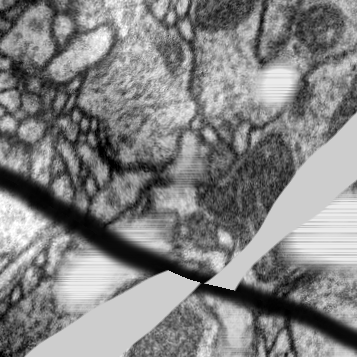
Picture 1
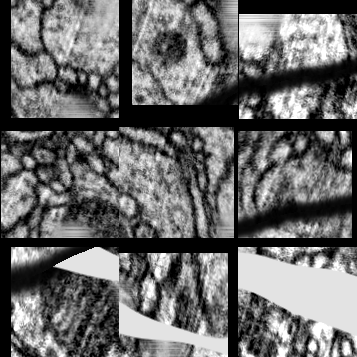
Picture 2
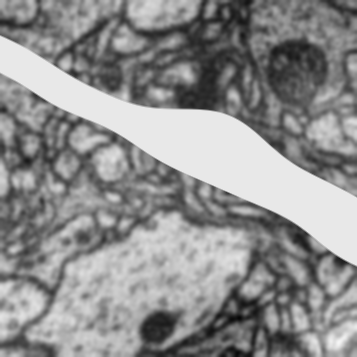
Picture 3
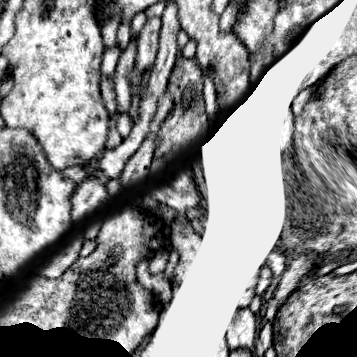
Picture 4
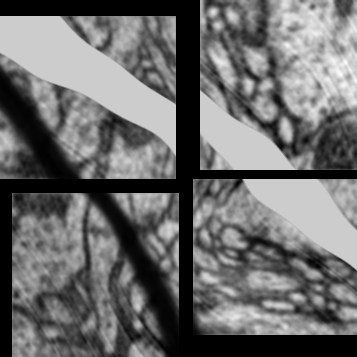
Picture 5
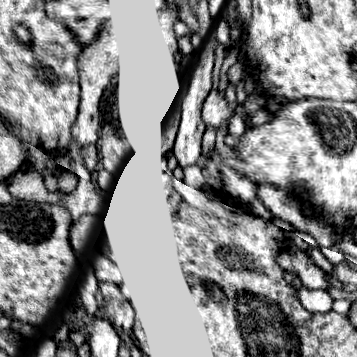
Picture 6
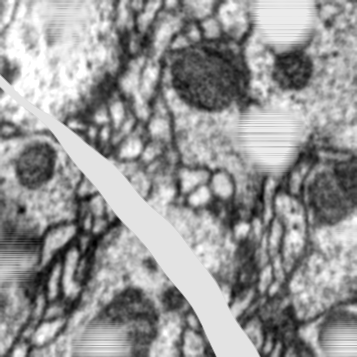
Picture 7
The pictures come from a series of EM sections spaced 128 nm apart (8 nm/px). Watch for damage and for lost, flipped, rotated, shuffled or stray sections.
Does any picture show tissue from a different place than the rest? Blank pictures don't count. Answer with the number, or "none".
3

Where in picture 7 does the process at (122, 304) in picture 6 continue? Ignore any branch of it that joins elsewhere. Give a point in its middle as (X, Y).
(193, 344)

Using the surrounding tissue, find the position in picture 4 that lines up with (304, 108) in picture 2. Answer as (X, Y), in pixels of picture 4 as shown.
(43, 154)

